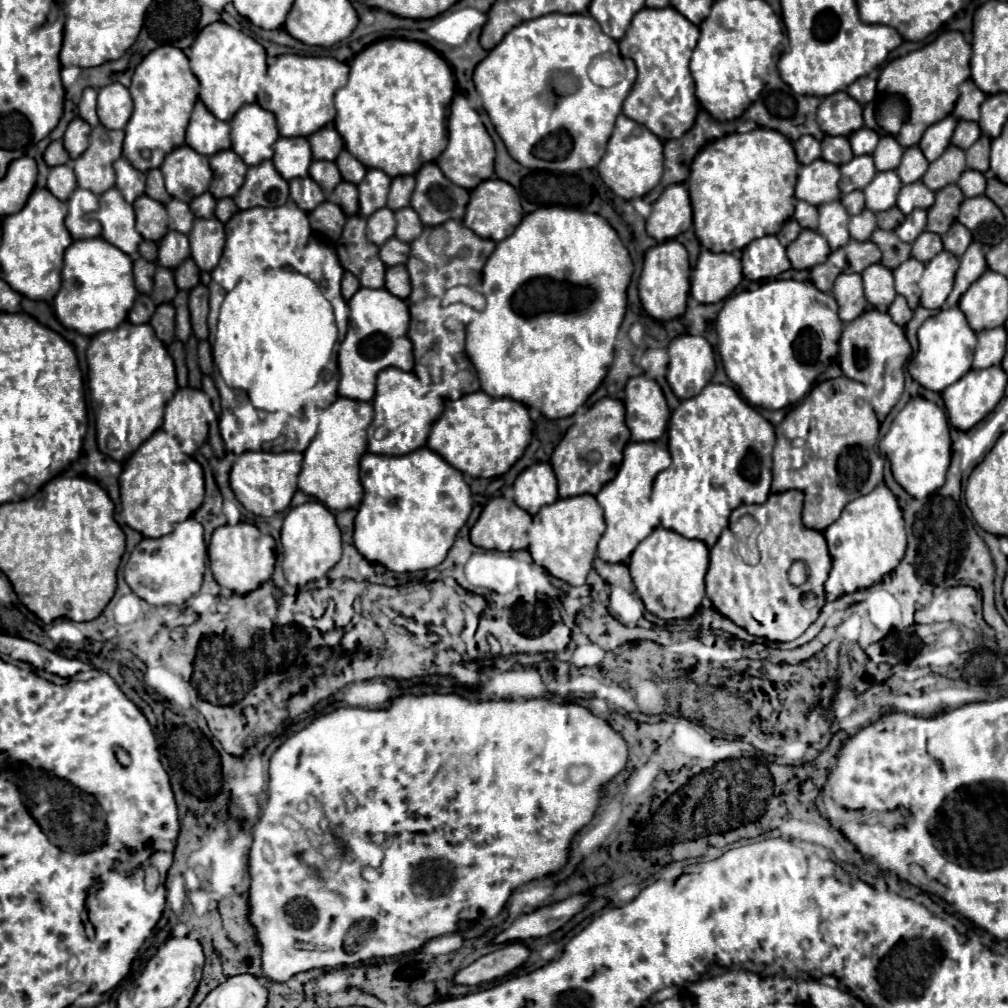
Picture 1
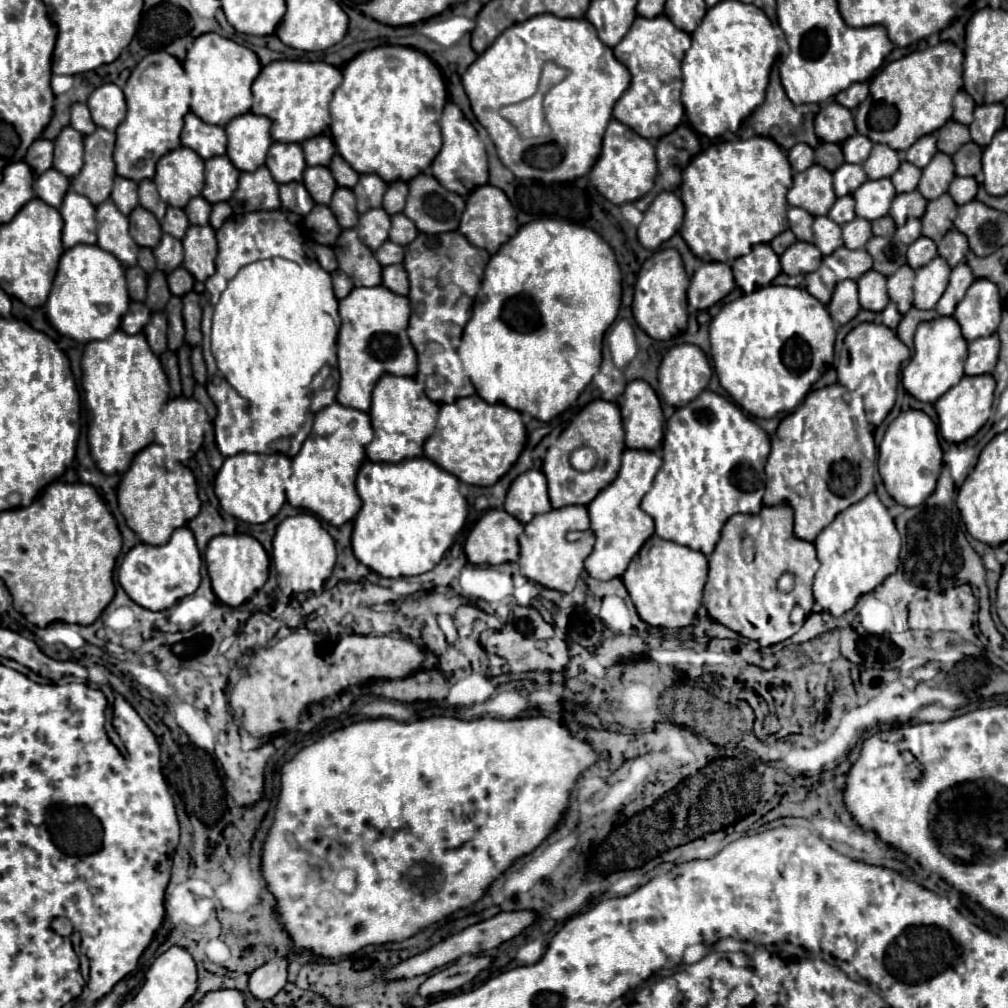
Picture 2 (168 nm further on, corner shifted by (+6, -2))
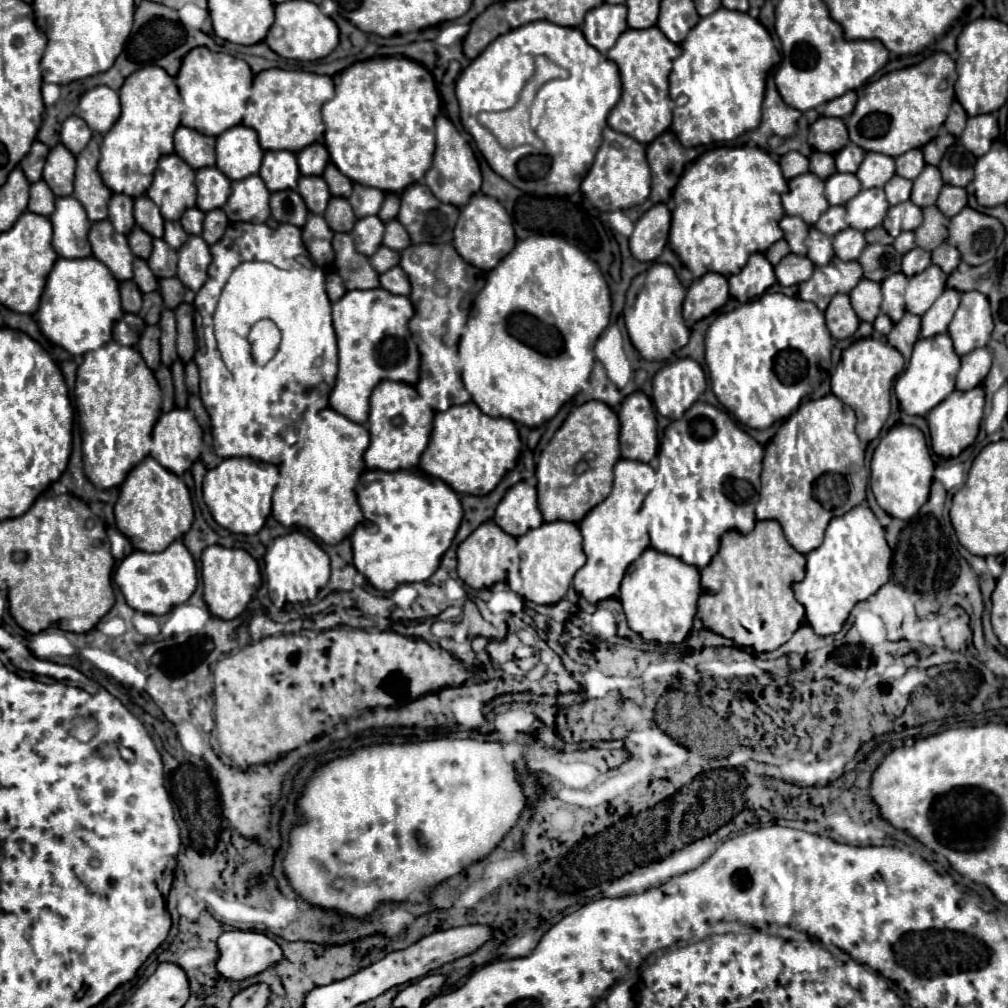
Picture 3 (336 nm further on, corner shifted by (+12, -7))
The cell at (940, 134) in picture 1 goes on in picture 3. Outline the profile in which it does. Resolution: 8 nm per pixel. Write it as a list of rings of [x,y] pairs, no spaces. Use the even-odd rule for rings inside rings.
[[[910,149],[904,155],[896,157],[896,173],[906,179],[916,179],[920,175],[920,171],[924,169],[924,165],[926,165],[926,161],[924,161],[924,155],[920,149]]]

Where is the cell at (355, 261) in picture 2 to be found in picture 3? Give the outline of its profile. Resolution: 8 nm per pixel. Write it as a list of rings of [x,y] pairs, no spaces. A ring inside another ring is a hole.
[[[334,233],[332,247],[336,253],[334,267],[344,279],[346,289],[376,289],[380,285],[370,259],[356,251],[350,233]]]

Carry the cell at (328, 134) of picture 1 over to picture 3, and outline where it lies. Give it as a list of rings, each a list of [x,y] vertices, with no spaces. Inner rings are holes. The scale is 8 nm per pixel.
[[[312,143],[302,151],[298,151],[296,157],[298,157],[298,167],[302,175],[322,175],[324,167],[330,161],[330,155],[324,143]]]

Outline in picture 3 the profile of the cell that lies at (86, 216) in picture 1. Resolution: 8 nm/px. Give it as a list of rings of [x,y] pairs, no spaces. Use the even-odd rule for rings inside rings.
[[[56,197],[56,211],[50,215],[54,227],[52,247],[60,257],[78,259],[90,255],[90,221],[80,201],[74,197]]]

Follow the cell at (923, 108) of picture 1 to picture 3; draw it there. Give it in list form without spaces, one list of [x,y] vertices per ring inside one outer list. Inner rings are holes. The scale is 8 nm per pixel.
[[[932,53],[922,63],[896,69],[882,75],[878,81],[858,91],[860,101],[852,115],[846,119],[850,141],[864,151],[876,151],[890,157],[898,157],[912,147],[924,147],[928,139],[934,139],[940,125],[948,117],[948,109],[954,101],[956,65],[948,53]]]

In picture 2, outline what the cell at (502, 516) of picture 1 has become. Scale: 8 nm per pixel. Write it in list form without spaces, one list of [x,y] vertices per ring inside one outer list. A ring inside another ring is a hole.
[[[488,510],[466,538],[463,550],[468,562],[490,566],[516,562],[520,552],[518,534],[522,530],[522,524],[508,512]]]

